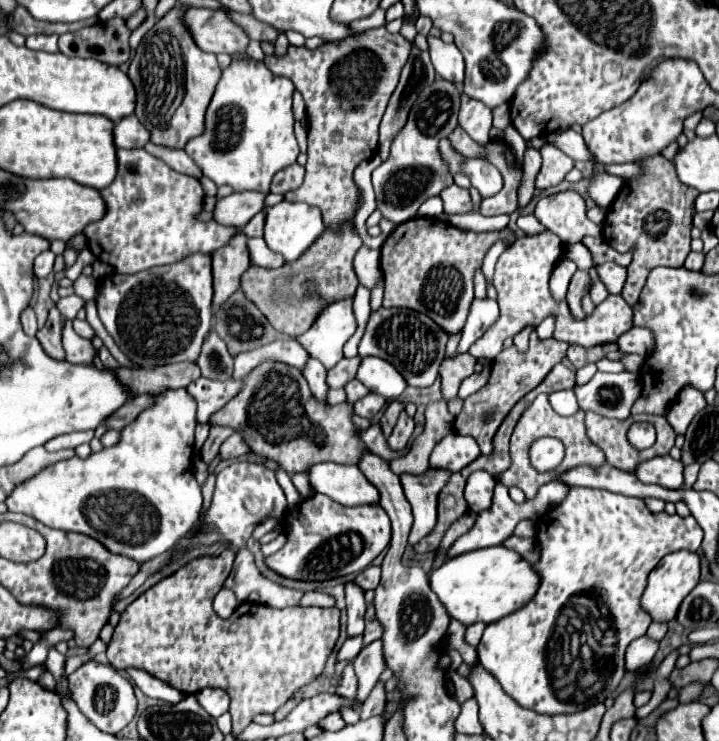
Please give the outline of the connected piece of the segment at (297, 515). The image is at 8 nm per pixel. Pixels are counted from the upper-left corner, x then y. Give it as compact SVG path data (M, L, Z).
M315 494L303 500L285 518L287 544L267 558L267 566L281 576L299 580L329 580L361 572L391 540L387 512L379 504L345 507L329 496Z

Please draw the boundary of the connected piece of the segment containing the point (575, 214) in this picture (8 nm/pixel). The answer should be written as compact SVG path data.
M565 190L537 202L537 220L555 232L565 244L575 244L583 236L601 236L601 226L587 218L585 198L575 190Z

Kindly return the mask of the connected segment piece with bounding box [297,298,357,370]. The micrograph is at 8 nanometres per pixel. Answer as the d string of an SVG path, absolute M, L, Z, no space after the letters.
M351 298L331 304L327 312L321 312L313 328L297 338L301 346L309 350L309 354L317 358L327 370L331 370L343 358L343 344L357 328L351 304Z

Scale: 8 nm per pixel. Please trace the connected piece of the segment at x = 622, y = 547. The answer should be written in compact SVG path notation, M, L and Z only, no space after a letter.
M575 486L571 488L569 496L557 504L555 508L551 508L549 512L545 512L539 520L537 520L537 542L539 542L539 548L541 548L541 560L533 566L537 568L539 576L541 576L541 588L537 592L537 596L525 604L523 608L519 608L517 612L493 622L493 624L487 624L485 632L483 632L483 638L477 646L477 654L479 654L479 662L483 664L485 670L489 670L497 682L501 684L501 688L505 690L505 694L509 698L513 698L521 708L527 708L527 710L533 710L533 712L541 712L541 714L573 714L573 712L581 712L593 704L599 704L603 702L617 686L619 682L623 680L623 674L625 674L625 648L635 640L635 638L641 638L649 624L653 622L649 618L649 614L645 614L645 610L641 610L641 604L639 604L639 598L641 598L641 592L645 588L645 580L647 580L647 574L657 566L657 562L665 556L665 554L671 554L671 552L677 552L681 548L685 550L697 550L701 546L701 540L703 540L703 530L701 526L697 524L697 520L693 520L693 516L687 516L687 518L681 518L679 514L667 514L667 512L657 512L653 514L645 502L641 498L629 498L629 496L623 496L623 494L613 494L613 492L607 492L607 490L599 490L599 488L583 488L583 486Z

